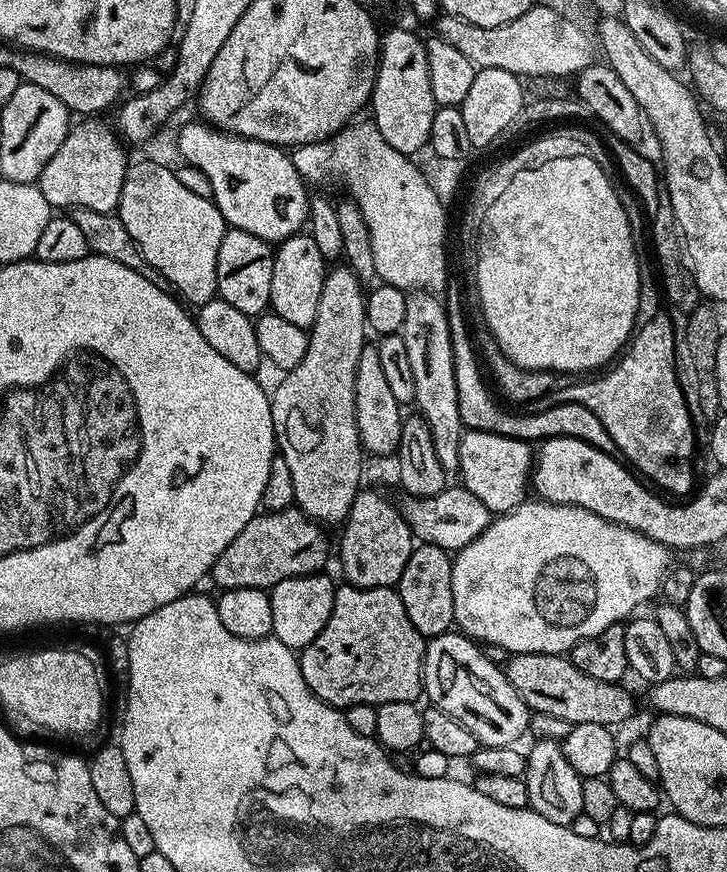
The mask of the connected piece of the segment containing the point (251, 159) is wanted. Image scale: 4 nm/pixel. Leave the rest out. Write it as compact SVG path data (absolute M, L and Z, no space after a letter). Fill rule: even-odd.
M207 123L188 124L180 132L176 144L180 147L180 156L188 164L193 164L198 171L204 172L208 184L212 187L211 199L216 209L224 216L225 225L246 230L246 234L254 234L269 242L285 240L287 236L295 236L305 227L308 217L310 192L307 192L306 181L294 166L291 155L285 149L274 144L258 142L245 136L230 136Z

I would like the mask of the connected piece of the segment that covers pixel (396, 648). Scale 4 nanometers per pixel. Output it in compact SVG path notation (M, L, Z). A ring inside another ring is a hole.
M344 582L337 587L334 606L322 634L299 653L300 669L306 686L322 702L345 710L355 704L379 706L386 702L416 702L424 690L424 649L426 637L414 630L414 622L406 615L402 598L391 588L355 588Z

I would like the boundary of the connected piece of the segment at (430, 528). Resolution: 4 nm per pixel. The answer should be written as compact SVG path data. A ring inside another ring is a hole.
M445 486L433 496L405 495L403 499L404 501L399 501L398 507L406 518L413 537L425 544L444 548L450 554L470 546L470 542L474 542L474 538L478 538L478 534L482 534L482 530L486 530L486 526L490 526L494 519L494 513L463 486Z

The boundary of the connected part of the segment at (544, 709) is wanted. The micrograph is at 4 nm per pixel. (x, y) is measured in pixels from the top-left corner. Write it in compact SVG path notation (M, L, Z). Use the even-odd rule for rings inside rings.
M517 652L506 665L508 681L527 702L533 713L565 720L565 725L598 722L609 726L624 724L636 712L636 700L620 682L599 680L574 666L567 655Z

